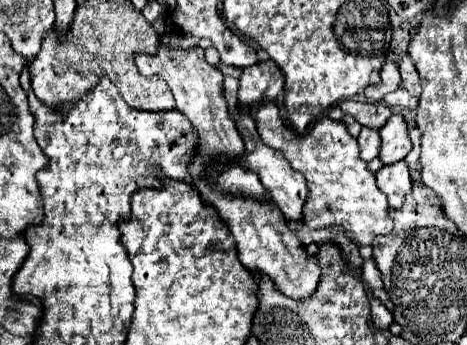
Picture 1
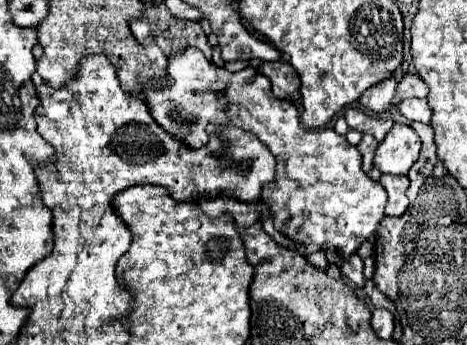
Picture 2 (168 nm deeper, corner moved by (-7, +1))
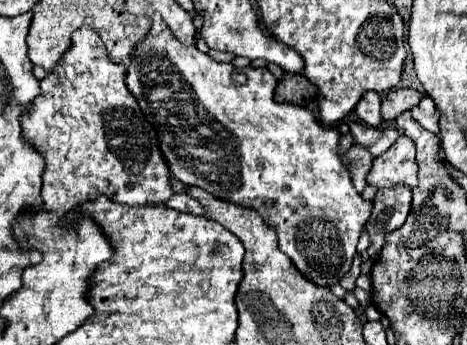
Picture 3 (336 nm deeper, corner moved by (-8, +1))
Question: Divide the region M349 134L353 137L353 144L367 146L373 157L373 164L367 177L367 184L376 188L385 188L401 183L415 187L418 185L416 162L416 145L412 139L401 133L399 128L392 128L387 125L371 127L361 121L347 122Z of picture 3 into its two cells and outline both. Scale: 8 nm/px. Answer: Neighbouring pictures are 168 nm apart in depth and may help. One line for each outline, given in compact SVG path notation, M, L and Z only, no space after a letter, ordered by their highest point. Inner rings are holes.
M351 121L347 122L347 126L349 126L349 134L353 137L353 144L367 146L372 157L386 152L401 136L399 128L387 125L374 128L361 121Z
M401 133L386 152L373 157L367 184L378 189L401 183L415 187L418 185L417 172L416 145L412 139Z

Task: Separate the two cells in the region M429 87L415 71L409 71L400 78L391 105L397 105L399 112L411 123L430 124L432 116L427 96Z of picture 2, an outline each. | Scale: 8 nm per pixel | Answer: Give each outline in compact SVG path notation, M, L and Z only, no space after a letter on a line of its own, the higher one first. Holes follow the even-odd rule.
M409 71L400 78L391 105L399 105L403 100L411 98L427 99L429 87L415 71Z
M411 98L403 100L397 105L399 112L411 123L414 121L430 124L432 116L431 107L426 99Z

